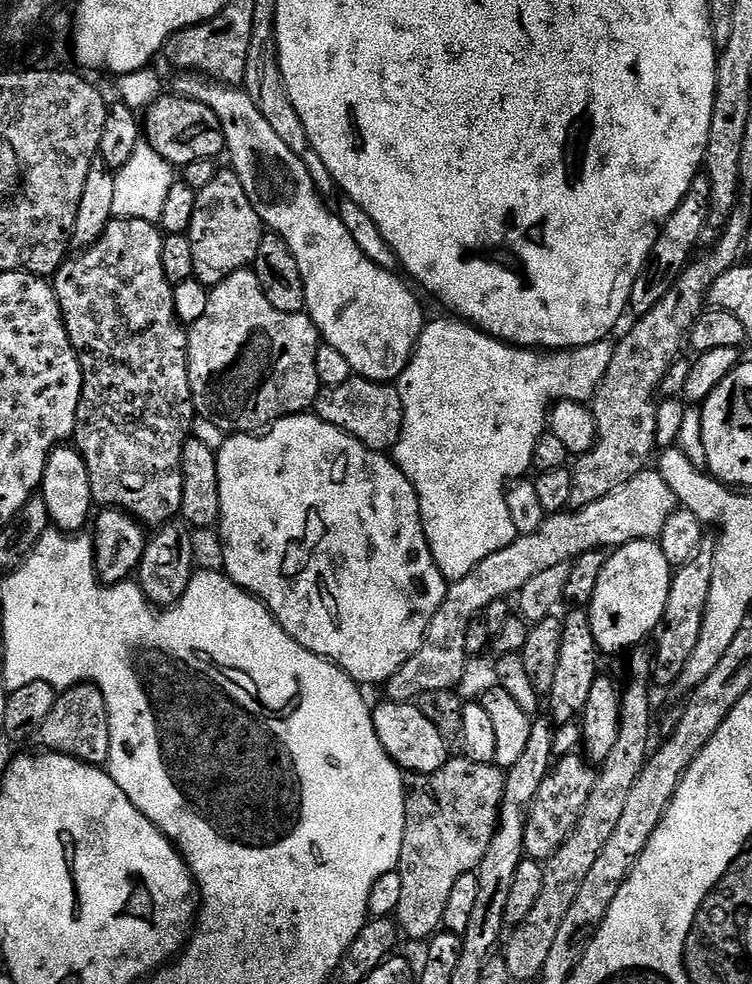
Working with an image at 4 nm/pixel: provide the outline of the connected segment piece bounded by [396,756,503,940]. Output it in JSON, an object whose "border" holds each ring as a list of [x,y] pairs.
{"border":[[[460,756],[454,760],[443,763],[440,774],[443,774],[448,781],[446,790],[446,798],[448,801],[458,802],[459,808],[453,813],[454,826],[445,832],[424,832],[421,828],[410,828],[404,834],[402,844],[402,854],[400,855],[400,863],[397,865],[398,877],[400,883],[398,889],[401,892],[399,898],[396,918],[398,918],[401,931],[412,940],[420,940],[432,935],[438,928],[443,925],[445,911],[448,908],[451,892],[461,877],[475,873],[482,858],[486,856],[488,846],[498,827],[499,811],[501,809],[502,799],[498,797],[498,780],[494,782],[494,773],[499,770],[495,763],[488,765],[480,765],[471,762],[465,757]]]}

